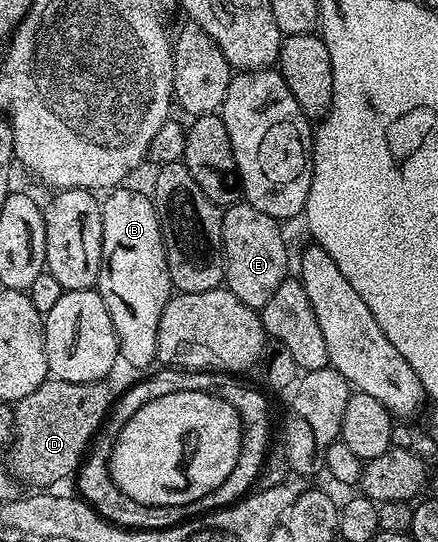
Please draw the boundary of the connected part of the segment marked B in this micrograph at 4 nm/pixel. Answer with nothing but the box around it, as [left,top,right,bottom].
[97,186,173,369]

